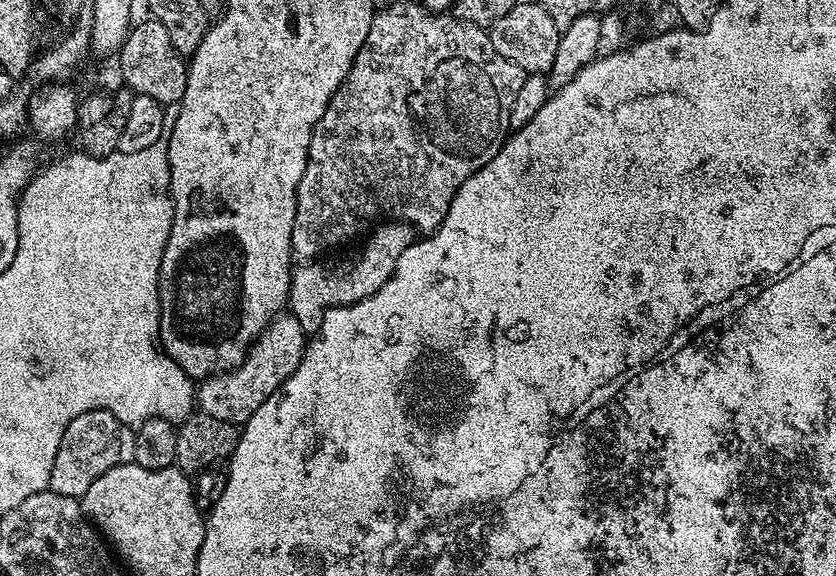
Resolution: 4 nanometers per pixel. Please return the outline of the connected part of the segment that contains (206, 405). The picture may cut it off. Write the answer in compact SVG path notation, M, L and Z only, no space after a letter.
M281 314L268 325L268 329L248 350L248 357L233 372L222 372L218 376L210 376L199 381L196 389L196 402L199 411L210 414L214 418L222 418L222 422L230 422L243 426L270 398L278 392L298 370L298 362L304 357L306 334L302 326L290 314Z

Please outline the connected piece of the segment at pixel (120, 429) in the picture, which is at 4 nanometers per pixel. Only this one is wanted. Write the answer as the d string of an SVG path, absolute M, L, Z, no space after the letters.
M106 410L78 414L78 418L66 426L66 434L62 434L62 446L58 446L58 454L54 454L54 470L50 470L48 488L54 494L84 496L90 485L106 474L106 470L133 463L135 441L133 425L124 424Z

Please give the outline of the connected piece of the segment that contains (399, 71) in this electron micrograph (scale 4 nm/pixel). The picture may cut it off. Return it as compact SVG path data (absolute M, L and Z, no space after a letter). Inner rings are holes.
M397 2L393 7L379 9L370 22L370 34L366 34L366 42L362 42L346 78L330 98L322 118L318 118L312 131L306 170L296 191L296 213L292 231L293 257L312 262L323 257L320 256L323 252L332 252L335 248L350 243L356 236L355 230L352 229L352 216L384 216L380 218L407 224L420 234L436 232L438 226L442 226L457 190L474 173L482 170L482 166L486 166L486 162L490 162L490 158L494 158L494 154L498 154L498 150L503 146L510 132L510 106L514 106L514 98L518 98L518 90L522 90L525 75L523 68L519 68L512 60L494 50L491 35L481 25L465 24L452 14L429 12L420 2Z

